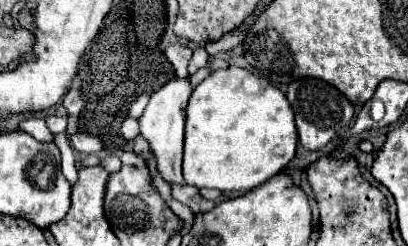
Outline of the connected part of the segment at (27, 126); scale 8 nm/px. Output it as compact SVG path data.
M24 118L18 126L20 126L20 130L32 134L40 142L52 142L52 132L46 128L44 120L40 120L40 118Z

